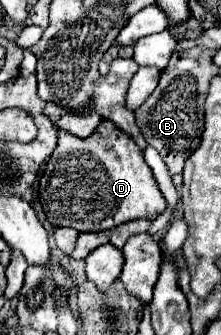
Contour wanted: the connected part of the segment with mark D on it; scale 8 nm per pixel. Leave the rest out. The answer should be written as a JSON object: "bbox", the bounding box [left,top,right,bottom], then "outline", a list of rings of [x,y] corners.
{"bbox":[39,120,167,232],"outline":[[[101,120],[87,140],[59,128],[55,152],[39,180],[39,202],[53,226],[69,226],[79,232],[111,230],[137,218],[155,220],[167,208],[153,172],[143,160],[143,150],[111,120]]]}

